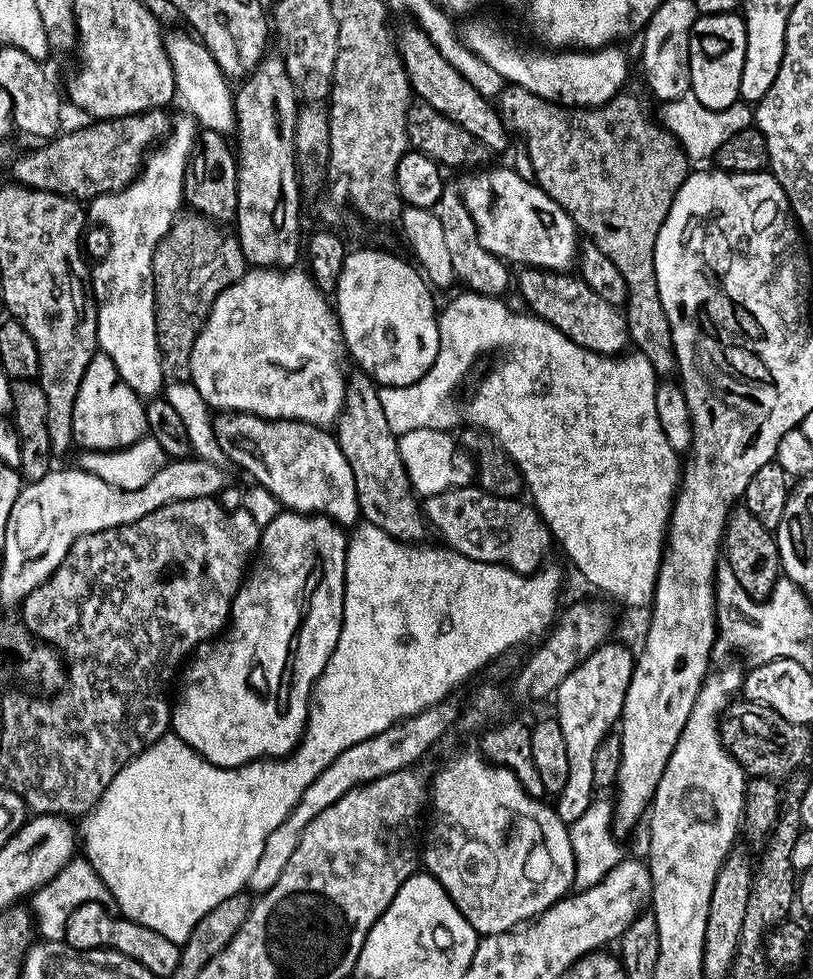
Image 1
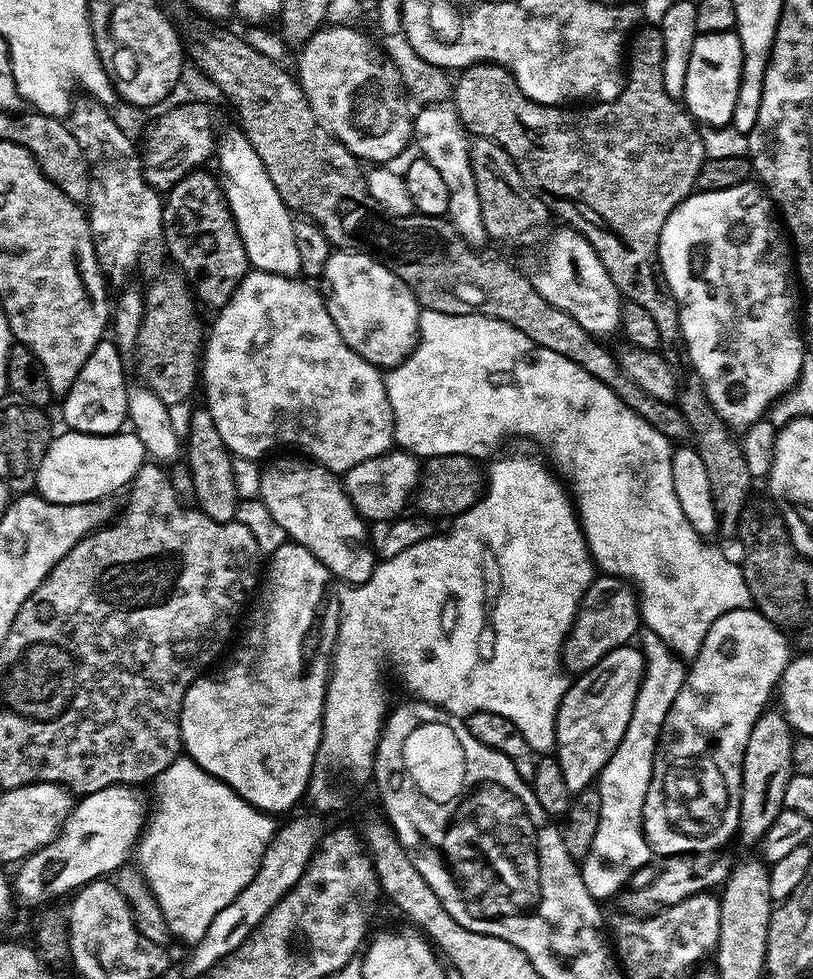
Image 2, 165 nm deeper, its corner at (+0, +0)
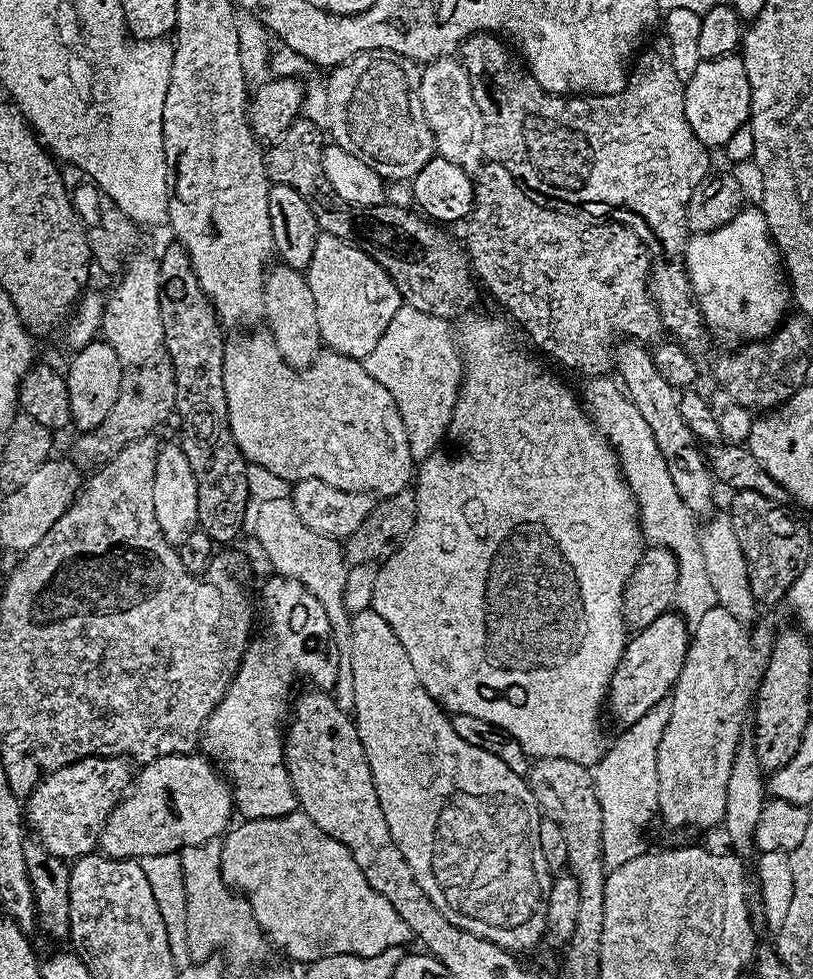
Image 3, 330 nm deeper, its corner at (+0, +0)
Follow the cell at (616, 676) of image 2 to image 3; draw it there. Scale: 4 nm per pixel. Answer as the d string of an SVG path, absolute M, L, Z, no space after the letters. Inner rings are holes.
M675 611L664 612L650 626L639 629L636 636L627 641L624 652L620 655L618 666L608 683L606 708L612 711L620 726L638 722L646 710L662 702L676 686L676 679L684 665L688 653L690 628Z

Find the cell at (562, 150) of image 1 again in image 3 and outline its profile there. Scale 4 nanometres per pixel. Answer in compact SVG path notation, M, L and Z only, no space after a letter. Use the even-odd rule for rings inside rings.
M476 32L473 36L466 37L458 49L458 59L463 64L470 78L470 90L474 90L474 102L478 102L478 114L482 122L482 150L484 151L485 161L504 166L514 177L516 183L527 192L528 196L534 202L538 202L538 206L546 206L550 210L561 212L567 216L587 218L592 222L625 224L643 242L644 248L648 252L648 293L660 315L663 331L665 333L669 332L672 335L669 337L686 349L695 350L695 348L702 347L706 325L704 317L700 314L700 305L697 297L692 295L692 287L688 282L688 272L684 269L684 249L686 247L686 225L688 223L686 210L688 209L690 194L694 190L694 186L698 186L698 182L702 182L702 178L708 175L710 171L710 165L708 165L709 149L694 134L686 118L684 110L685 85L678 78L678 74L674 74L668 41L663 38L657 38L641 56L639 53L631 65L628 79L624 82L624 89L609 96L545 92L541 84L532 77L527 67L517 59L514 52L514 57L512 57L511 50L513 52L513 49L499 35L491 32Z

